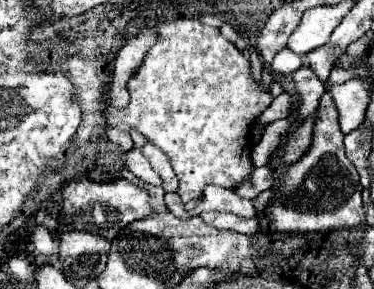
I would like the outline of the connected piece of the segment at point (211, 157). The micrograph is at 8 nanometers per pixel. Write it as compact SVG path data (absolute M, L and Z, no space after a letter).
M178 19L172 23L156 25L158 41L148 49L142 65L132 73L126 87L130 93L130 103L122 109L108 107L106 121L110 127L128 131L136 127L158 145L170 159L172 169L180 181L178 195L184 203L198 199L206 185L238 187L250 173L250 149L248 139L254 119L272 103L272 95L260 89L260 83L250 77L250 61L238 51L230 41L222 37L216 27L208 27L198 19Z

